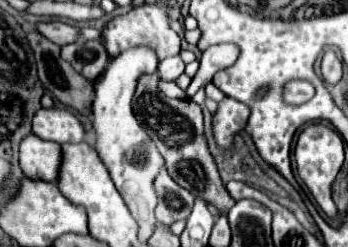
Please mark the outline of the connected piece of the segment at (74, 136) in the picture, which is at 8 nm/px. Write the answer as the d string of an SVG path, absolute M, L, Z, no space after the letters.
M41 109L33 117L33 133L45 141L63 143L81 143L85 129L81 121L67 109Z

